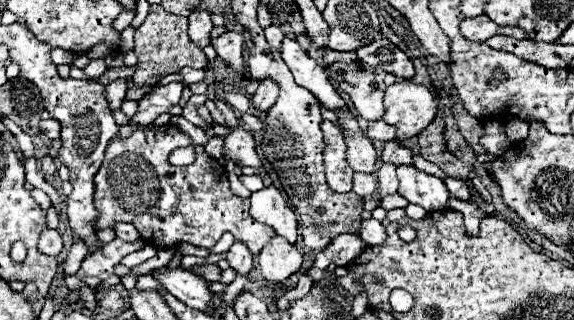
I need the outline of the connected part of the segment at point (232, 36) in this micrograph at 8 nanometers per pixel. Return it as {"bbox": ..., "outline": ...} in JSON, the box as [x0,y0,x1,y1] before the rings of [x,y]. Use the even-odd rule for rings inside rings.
{"bbox":[212,31,246,73],"outline":[[[226,31],[216,41],[212,41],[218,57],[222,57],[236,73],[244,73],[244,67],[246,67],[246,61],[242,57],[242,43],[244,39],[236,31]]]}

